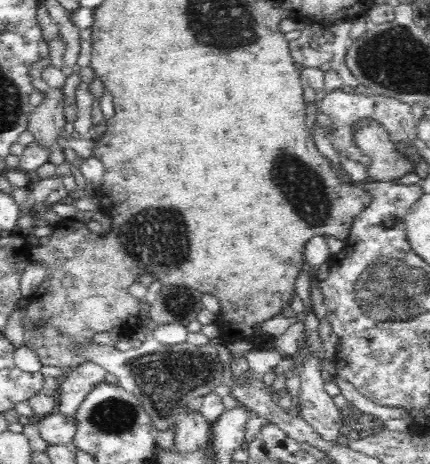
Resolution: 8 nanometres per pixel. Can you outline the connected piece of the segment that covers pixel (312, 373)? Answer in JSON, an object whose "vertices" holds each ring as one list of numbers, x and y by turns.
{"vertices":[[318,351,303,360,298,369,300,376,299,407,300,415,313,427,320,437,335,445,340,440,339,429,344,425,333,397,325,390,326,375,322,371,322,360]]}

